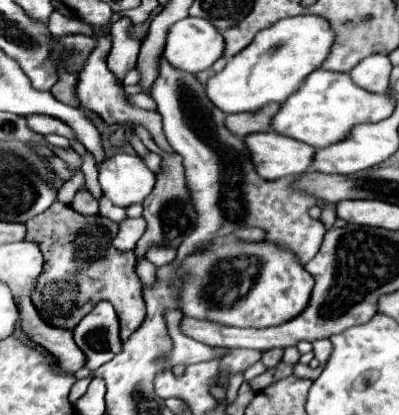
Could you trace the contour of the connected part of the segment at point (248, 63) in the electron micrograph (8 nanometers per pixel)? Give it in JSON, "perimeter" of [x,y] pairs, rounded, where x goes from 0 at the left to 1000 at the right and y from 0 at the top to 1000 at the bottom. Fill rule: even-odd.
{"perimeter":[[[734,39],[649,77],[634,101],[569,145],[569,159],[519,198],[519,231],[564,275],[639,270],[674,246],[714,246],[759,193],[825,135],[840,77],[810,39]]]}

